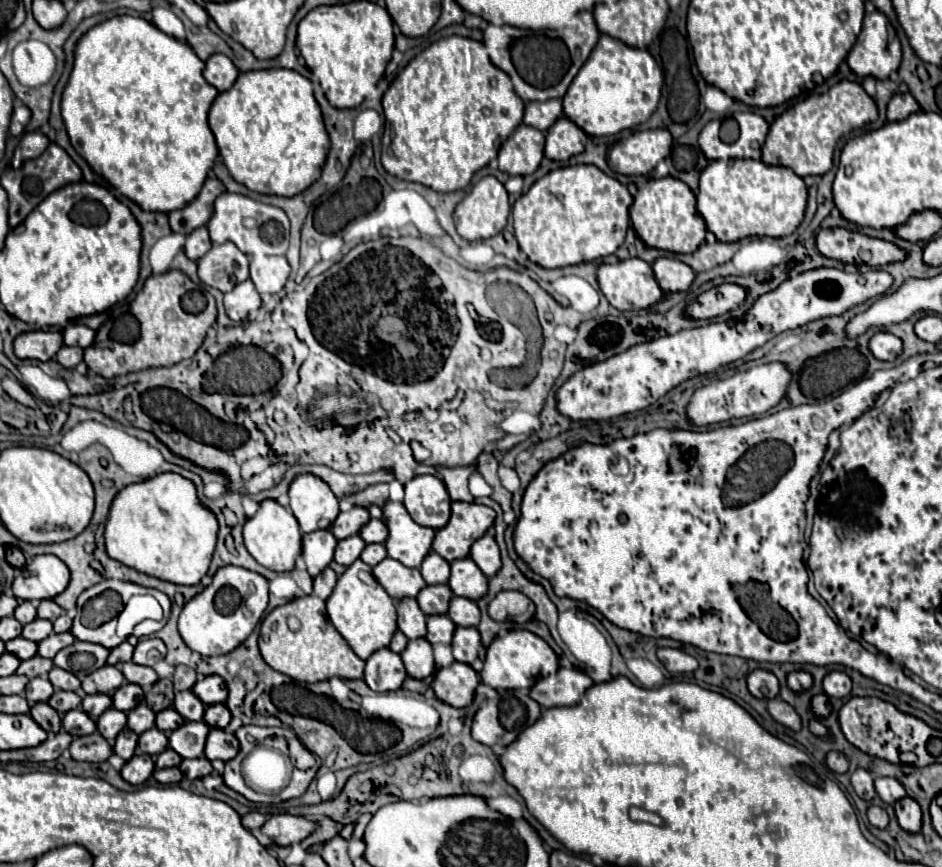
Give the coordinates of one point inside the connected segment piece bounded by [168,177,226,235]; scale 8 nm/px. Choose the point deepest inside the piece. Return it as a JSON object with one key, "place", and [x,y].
{"place":[197,212]}

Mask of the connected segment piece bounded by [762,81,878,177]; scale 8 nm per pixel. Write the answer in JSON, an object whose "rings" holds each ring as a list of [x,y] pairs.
{"rings":[[[840,81],[822,95],[808,95],[790,109],[786,109],[770,127],[762,147],[762,161],[766,165],[790,167],[800,177],[824,175],[832,167],[836,143],[866,123],[876,121],[878,109],[874,99],[862,89],[860,83]]]}

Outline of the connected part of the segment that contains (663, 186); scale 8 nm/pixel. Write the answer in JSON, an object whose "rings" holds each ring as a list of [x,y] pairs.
{"rings":[[[674,177],[650,179],[644,187],[638,189],[634,203],[630,207],[630,219],[638,237],[648,245],[672,253],[692,253],[706,235],[706,223],[696,209],[696,197],[692,189]]]}

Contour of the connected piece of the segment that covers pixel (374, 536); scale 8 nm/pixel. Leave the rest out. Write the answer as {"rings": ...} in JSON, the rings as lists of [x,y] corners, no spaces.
{"rings":[[[370,519],[362,529],[360,529],[360,537],[366,543],[384,543],[384,539],[388,537],[388,529],[384,527],[384,523],[380,519]]]}

